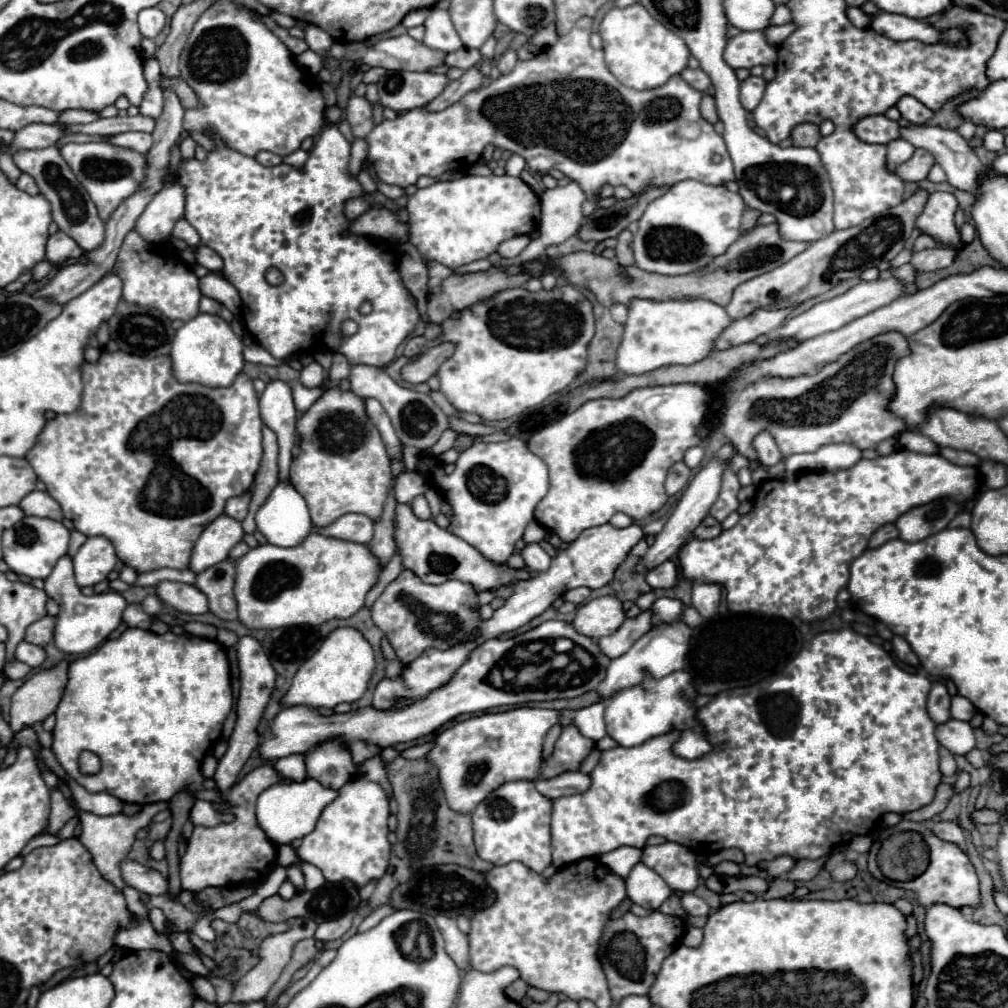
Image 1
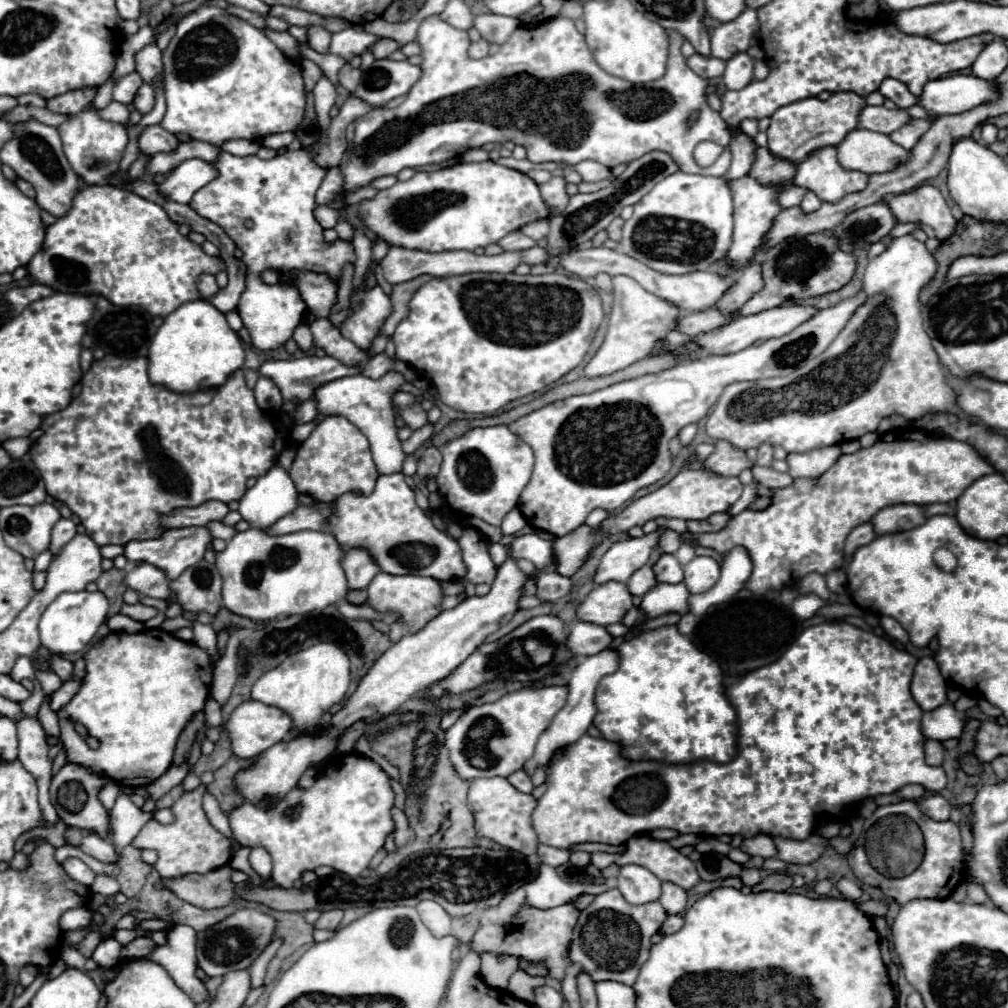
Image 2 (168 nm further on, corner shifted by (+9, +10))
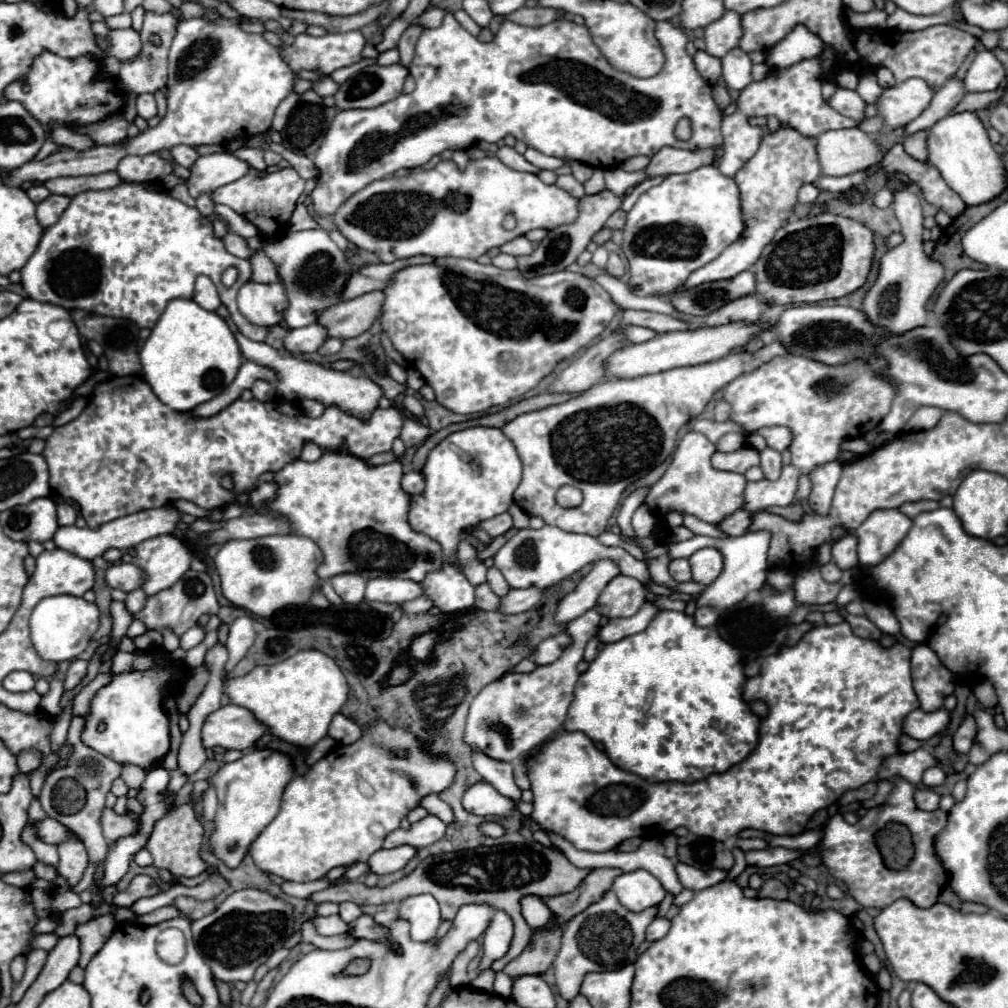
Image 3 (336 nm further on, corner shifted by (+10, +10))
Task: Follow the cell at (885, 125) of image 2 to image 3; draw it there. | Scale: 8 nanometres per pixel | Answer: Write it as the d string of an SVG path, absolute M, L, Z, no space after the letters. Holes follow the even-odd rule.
M837 88L835 94L827 100L827 104L829 104L833 110L837 110L839 114L849 116L849 118L855 118L857 122L865 118L865 114L863 114L865 102L863 102L863 98L861 98L855 90Z

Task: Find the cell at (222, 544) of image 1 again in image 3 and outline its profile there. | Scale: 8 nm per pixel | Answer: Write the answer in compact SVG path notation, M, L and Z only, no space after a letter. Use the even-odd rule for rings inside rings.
M157 536L143 540L137 548L137 562L141 560L141 570L145 572L143 590L147 596L153 596L169 586L173 586L191 564L189 548L175 536Z

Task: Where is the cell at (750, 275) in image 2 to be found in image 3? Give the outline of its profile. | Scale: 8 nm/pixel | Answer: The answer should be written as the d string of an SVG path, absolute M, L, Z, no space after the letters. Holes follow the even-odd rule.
M745 296L745 298L737 298L733 302L725 304L717 312L709 314L705 318L705 324L707 326L721 326L721 324L729 324L729 322L753 324L759 320L761 312L763 312L763 304L759 302L759 298L757 296Z

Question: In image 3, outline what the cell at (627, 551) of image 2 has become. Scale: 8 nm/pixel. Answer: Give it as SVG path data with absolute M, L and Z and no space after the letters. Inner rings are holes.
M599 560L591 572L577 584L577 588L573 590L573 594L569 592L557 606L553 620L557 620L557 624L567 624L579 616L583 616L587 610L591 610L597 600L601 590L609 584L609 580L613 580L615 576L619 576L619 568L615 562L611 560Z

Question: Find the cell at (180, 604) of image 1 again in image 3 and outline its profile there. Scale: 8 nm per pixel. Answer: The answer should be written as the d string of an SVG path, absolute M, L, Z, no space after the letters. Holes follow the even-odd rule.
M111 564L105 570L105 582L109 588L119 588L123 592L131 592L139 588L145 580L145 574L135 564Z

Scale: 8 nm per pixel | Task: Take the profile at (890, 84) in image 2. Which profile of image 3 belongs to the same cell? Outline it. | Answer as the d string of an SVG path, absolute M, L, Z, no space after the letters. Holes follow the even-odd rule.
M877 68L875 76L877 76L877 82L879 82L881 88L889 88L889 86L895 86L897 84L895 78L893 78L893 74L889 72L889 68Z

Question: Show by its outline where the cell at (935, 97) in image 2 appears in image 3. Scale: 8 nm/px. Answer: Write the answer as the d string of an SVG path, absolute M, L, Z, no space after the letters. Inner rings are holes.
M909 78L893 88L885 88L877 98L877 116L883 118L883 130L895 130L915 120L931 102L933 90L921 78Z

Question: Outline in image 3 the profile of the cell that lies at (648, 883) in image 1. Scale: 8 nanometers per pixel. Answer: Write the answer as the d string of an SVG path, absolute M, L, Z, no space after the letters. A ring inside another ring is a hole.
M635 870L617 876L613 882L613 892L631 912L643 912L645 908L657 906L665 898L661 882L647 870Z

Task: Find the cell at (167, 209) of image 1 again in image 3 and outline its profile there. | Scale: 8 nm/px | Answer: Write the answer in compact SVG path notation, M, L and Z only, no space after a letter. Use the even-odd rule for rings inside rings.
M229 152L201 156L191 168L191 178L187 180L189 192L193 198L197 198L203 192L211 192L217 190L219 186L239 180L241 176L245 176L245 172L249 172L249 168L251 168L249 162Z

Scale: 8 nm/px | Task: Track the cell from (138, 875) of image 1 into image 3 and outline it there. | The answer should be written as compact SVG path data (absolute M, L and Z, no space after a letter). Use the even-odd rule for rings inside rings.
M43 818L43 820L35 822L35 830L37 830L39 840L43 840L47 844L59 844L71 836L69 830L53 818Z

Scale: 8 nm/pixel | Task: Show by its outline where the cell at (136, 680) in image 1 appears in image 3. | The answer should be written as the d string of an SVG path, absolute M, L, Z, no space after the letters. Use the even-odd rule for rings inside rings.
M159 664L151 670L145 672L125 672L125 674L117 674L113 676L113 680L103 686L95 698L91 700L91 714L87 716L87 724L85 724L85 732L83 732L83 740L87 746L91 746L93 750L113 758L119 764L135 764L141 768L151 768L155 766L169 750L169 720L165 710L161 708L161 700L169 694L169 686L175 682L183 682L187 676L187 670L183 670L181 666L175 664Z

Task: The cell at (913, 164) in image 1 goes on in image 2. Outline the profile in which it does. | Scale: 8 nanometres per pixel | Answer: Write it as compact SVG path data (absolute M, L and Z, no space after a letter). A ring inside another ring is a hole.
M856 128L838 144L838 162L846 170L882 174L902 160L906 160L906 150L880 132Z

